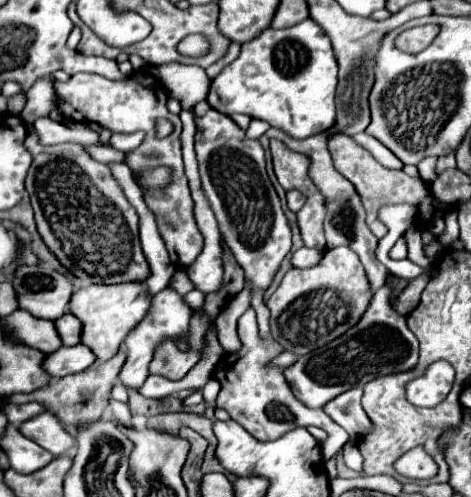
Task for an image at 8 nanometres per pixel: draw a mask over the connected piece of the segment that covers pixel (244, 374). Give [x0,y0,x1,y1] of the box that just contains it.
[215,307,351,459]

